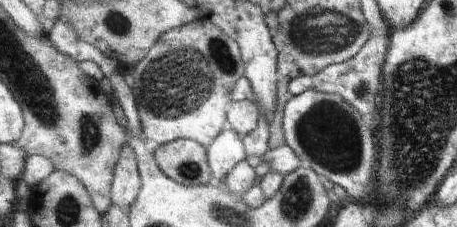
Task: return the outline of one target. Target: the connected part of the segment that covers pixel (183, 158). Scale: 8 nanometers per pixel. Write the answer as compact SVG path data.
M175 140L156 149L156 161L161 171L184 186L212 183L206 149L193 140Z

